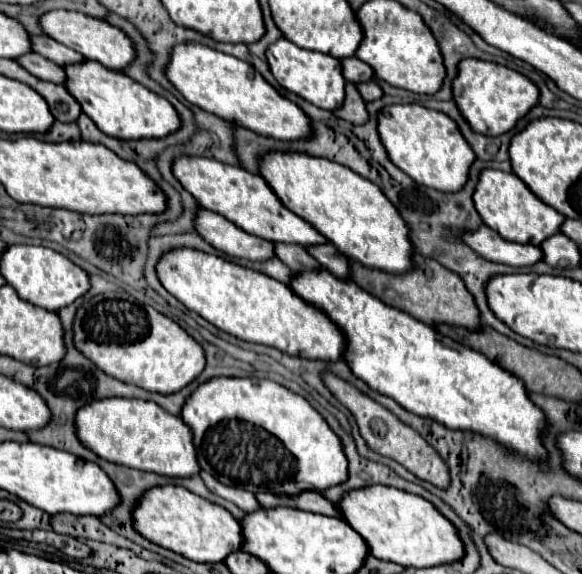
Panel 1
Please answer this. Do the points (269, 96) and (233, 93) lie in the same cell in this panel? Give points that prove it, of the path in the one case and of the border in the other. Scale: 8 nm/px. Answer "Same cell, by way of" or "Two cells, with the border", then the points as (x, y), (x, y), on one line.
Same cell, by way of (252, 92)

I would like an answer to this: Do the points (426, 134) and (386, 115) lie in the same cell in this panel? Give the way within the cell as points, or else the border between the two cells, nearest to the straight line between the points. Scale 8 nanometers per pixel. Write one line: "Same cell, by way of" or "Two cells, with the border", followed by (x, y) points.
Same cell, by way of (396, 126)

